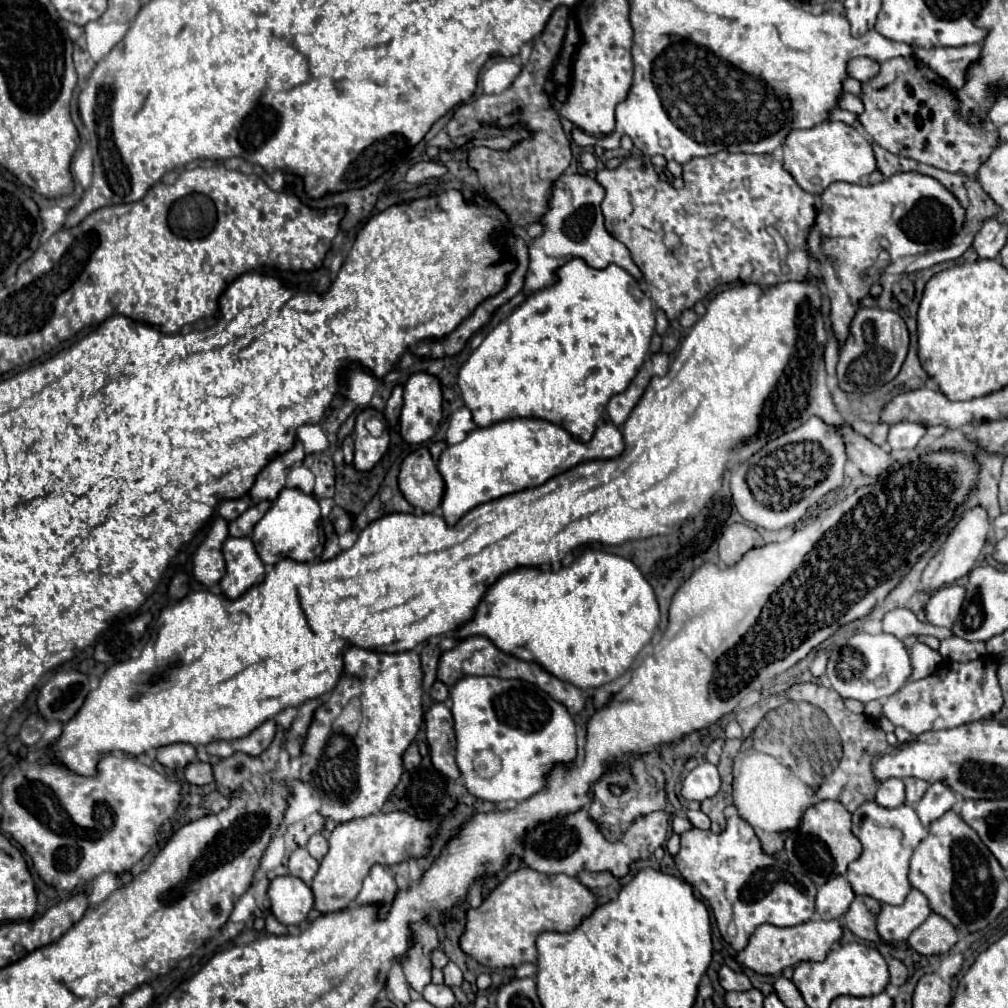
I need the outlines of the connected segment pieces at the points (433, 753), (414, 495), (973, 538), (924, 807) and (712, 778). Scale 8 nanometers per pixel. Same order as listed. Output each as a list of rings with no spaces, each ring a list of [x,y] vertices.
[[[433,703],[425,713],[425,731],[433,767],[451,779],[459,779],[461,771],[455,765],[453,715],[445,703]]]
[[[419,447],[403,459],[399,489],[403,497],[423,513],[431,513],[441,503],[445,483],[427,447]]]
[[[981,505],[965,509],[961,513],[959,521],[955,523],[955,527],[951,529],[951,533],[947,535],[945,543],[941,543],[939,551],[933,555],[933,559],[925,567],[925,571],[921,575],[923,589],[935,591],[945,583],[953,583],[953,581],[965,577],[973,569],[973,565],[975,565],[985,541],[987,541],[987,531],[989,531],[989,515],[987,515],[987,511]]]
[[[943,783],[929,785],[923,799],[915,805],[915,811],[923,823],[923,827],[929,827],[935,819],[939,819],[945,811],[949,811],[955,805],[955,793],[947,789]]]
[[[705,761],[697,765],[691,773],[687,773],[687,777],[683,779],[681,795],[687,801],[705,801],[707,797],[713,797],[719,791],[719,785],[721,781],[717,767]]]

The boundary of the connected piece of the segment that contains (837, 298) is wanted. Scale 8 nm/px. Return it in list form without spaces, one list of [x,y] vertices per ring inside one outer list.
[[[897,173],[889,181],[877,185],[831,183],[815,205],[817,217],[807,235],[805,247],[815,259],[821,279],[831,301],[829,321],[831,335],[845,343],[851,319],[873,279],[861,279],[859,271],[875,265],[879,253],[887,249],[889,255],[913,255],[949,243],[963,225],[963,207],[955,197],[939,185],[933,177],[921,173]]]

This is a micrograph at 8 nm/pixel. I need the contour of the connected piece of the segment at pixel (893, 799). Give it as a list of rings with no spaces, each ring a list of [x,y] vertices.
[[[887,779],[883,783],[879,783],[877,795],[875,795],[875,803],[887,809],[895,809],[907,803],[905,799],[905,785],[901,779]]]

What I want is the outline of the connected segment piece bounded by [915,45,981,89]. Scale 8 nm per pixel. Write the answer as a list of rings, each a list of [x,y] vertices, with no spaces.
[[[965,45],[955,49],[919,49],[915,47],[915,57],[925,65],[935,69],[953,89],[963,85],[965,69],[971,61],[975,61],[981,53],[981,45]]]

